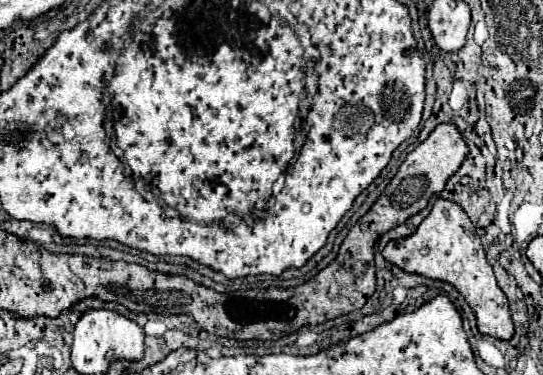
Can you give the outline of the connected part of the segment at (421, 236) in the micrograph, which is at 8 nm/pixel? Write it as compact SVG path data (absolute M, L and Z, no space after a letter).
M437 199L429 217L417 227L417 231L401 241L391 241L383 249L385 261L397 265L407 273L417 273L427 279L439 279L453 285L469 303L477 317L481 335L491 335L501 341L513 337L513 321L505 293L499 289L493 269L485 259L483 245L475 235L475 227L465 211L447 199Z

